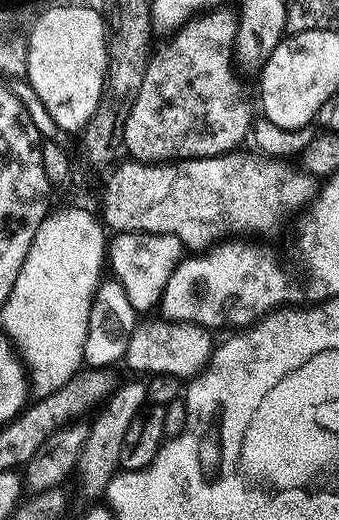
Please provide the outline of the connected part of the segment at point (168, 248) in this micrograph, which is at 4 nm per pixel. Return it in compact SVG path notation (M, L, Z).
M120 231L114 238L115 240L112 243L110 240L109 243L109 267L111 263L112 269L115 270L114 278L122 294L130 301L132 309L137 313L143 313L162 300L170 277L184 258L185 248L178 237L169 233Z

